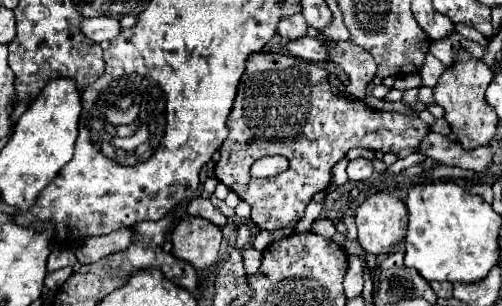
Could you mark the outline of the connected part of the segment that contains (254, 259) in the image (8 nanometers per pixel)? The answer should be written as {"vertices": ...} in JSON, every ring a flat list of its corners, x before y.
{"vertices":[[255,248,243,250,243,264,245,264,245,272,247,274,257,272,257,268,261,266,261,252,255,250]]}

